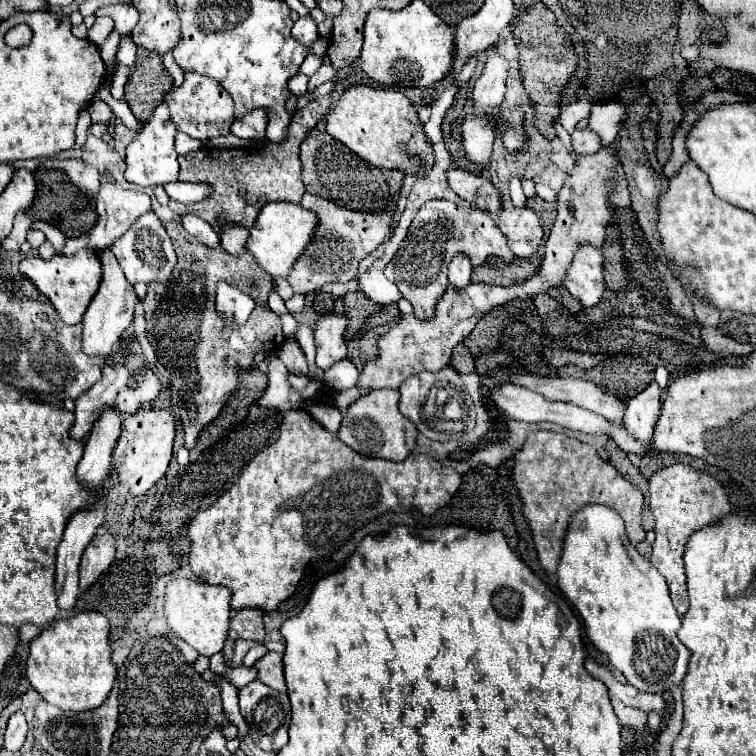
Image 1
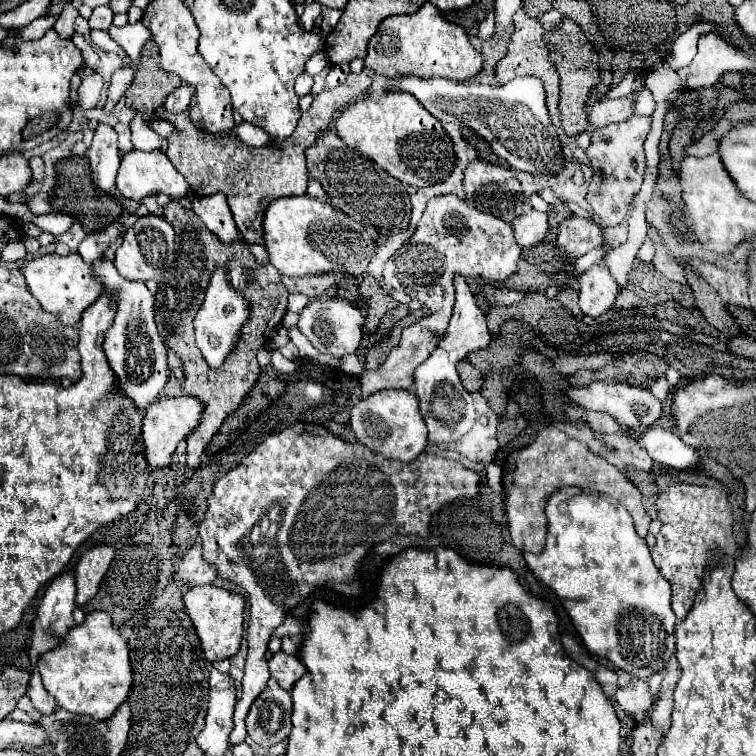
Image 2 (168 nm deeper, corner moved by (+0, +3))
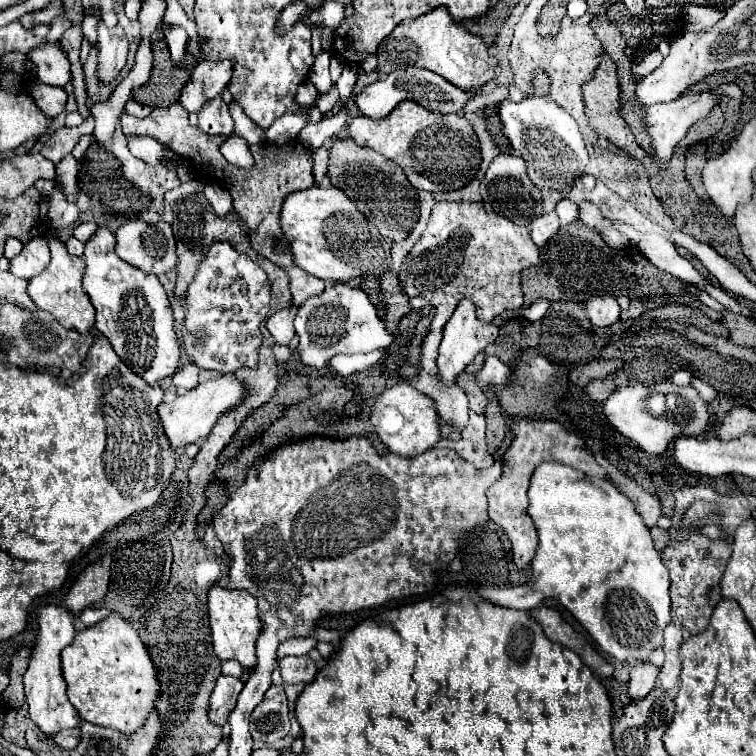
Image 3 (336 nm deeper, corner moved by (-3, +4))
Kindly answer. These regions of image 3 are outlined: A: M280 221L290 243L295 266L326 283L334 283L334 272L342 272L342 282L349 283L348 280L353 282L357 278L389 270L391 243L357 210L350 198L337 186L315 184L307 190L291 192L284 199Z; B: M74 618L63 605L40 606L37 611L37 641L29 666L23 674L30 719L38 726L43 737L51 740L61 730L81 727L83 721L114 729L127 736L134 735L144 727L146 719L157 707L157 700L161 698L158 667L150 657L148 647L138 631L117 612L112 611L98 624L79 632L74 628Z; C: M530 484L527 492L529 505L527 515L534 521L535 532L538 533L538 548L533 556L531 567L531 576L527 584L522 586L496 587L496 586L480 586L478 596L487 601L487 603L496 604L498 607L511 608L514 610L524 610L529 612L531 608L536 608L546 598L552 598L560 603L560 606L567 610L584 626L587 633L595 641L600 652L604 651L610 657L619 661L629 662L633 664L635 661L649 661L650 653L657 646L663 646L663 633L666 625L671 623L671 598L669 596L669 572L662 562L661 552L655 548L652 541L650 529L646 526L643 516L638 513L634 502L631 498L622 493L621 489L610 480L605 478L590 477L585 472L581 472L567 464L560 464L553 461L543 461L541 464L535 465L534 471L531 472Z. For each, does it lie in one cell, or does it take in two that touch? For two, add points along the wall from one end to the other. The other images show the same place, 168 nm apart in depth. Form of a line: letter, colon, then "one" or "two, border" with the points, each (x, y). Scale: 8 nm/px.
A: one
B: two, border (76, 631), (73, 640), (60, 653), (60, 661), (67, 699), (83, 720)
C: one

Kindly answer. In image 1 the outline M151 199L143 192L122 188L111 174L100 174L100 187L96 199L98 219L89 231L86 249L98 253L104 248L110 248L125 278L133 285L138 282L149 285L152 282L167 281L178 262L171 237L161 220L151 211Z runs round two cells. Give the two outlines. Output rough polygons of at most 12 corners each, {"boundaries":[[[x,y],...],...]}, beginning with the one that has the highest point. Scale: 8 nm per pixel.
{"boundaries":[[[100,174],[86,249],[110,248],[152,210],[143,192]],[[152,211],[110,250],[133,285],[167,281],[178,262]]]}

